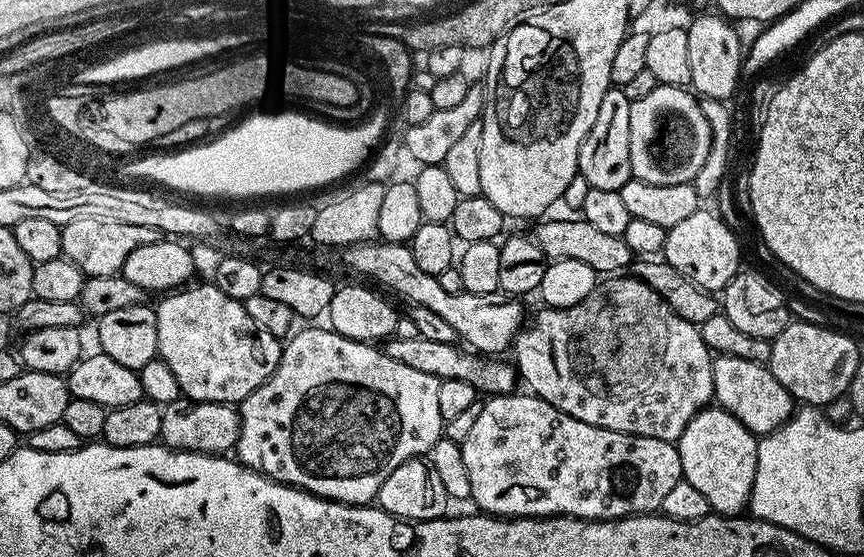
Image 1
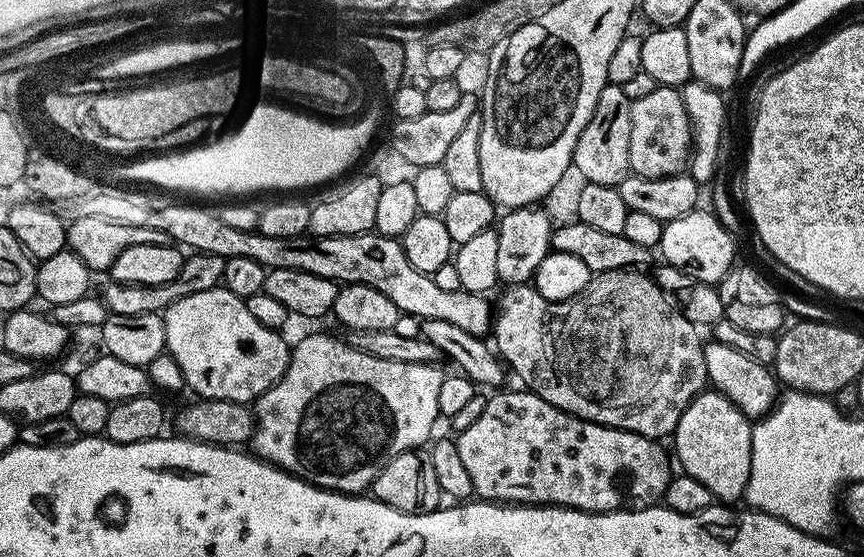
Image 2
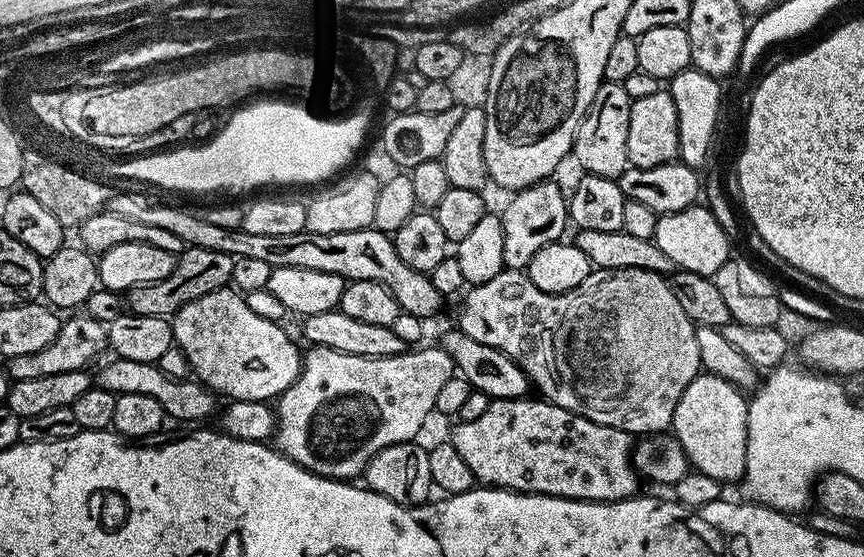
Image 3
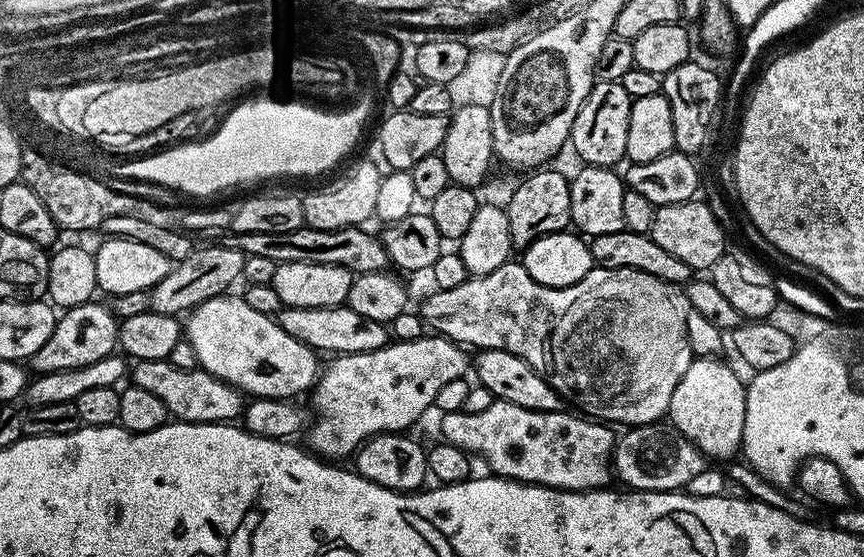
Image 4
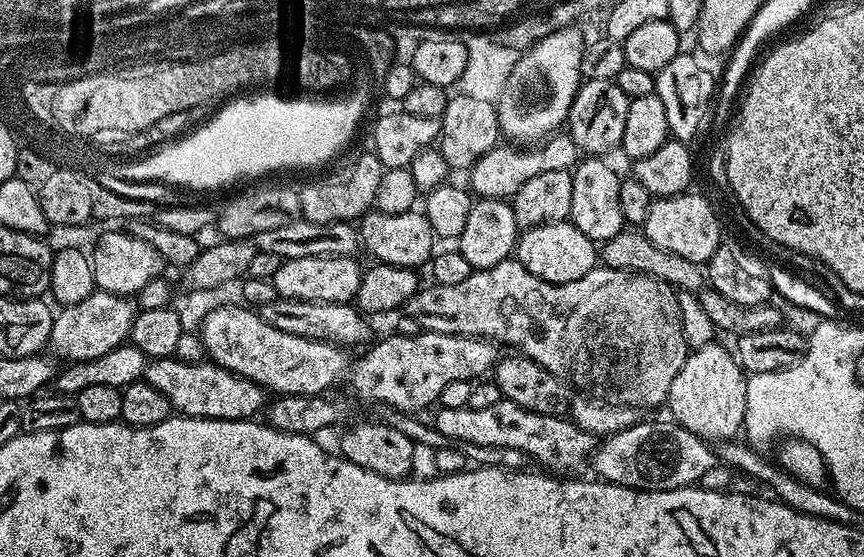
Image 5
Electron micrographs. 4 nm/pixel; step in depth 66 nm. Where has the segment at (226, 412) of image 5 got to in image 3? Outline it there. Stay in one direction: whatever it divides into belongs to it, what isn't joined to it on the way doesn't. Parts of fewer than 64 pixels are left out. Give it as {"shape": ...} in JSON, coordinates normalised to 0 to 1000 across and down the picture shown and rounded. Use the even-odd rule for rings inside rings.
{"shape":[[[130,643],[126,654],[120,654],[116,661],[116,670],[110,670],[110,688],[115,695],[133,704],[135,711],[141,707],[170,707],[171,713],[178,715],[183,722],[188,722],[190,731],[191,749],[204,754],[231,754],[227,758],[236,758],[245,738],[251,738],[250,724],[252,713],[249,704],[244,704],[237,689],[233,689],[226,679],[216,682],[207,682],[206,679],[192,679],[192,671],[188,671],[188,664],[179,654],[170,654],[169,650],[150,650],[149,646],[141,646],[138,643]]]}

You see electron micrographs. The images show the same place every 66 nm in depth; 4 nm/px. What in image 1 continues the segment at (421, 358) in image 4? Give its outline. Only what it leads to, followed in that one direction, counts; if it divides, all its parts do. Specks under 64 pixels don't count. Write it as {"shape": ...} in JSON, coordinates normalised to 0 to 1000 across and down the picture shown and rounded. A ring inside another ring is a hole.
{"shape":[[[352,585],[346,592],[339,594],[337,601],[332,605],[331,616],[328,619],[324,648],[319,659],[319,670],[309,682],[303,693],[299,693],[299,700],[294,700],[294,707],[289,707],[282,718],[278,720],[275,731],[278,736],[278,777],[275,779],[275,794],[271,806],[272,824],[277,826],[279,833],[285,835],[289,844],[301,847],[306,855],[311,855],[314,862],[321,862],[324,869],[333,869],[338,876],[347,876],[351,883],[358,883],[365,890],[372,890],[375,898],[385,898],[392,905],[425,905],[429,907],[434,899],[438,880],[442,880],[442,865],[447,865],[447,858],[451,858],[451,851],[456,851],[456,844],[461,844],[461,837],[465,837],[465,829],[471,826],[480,826],[490,820],[501,801],[502,794],[507,794],[512,786],[512,777],[515,765],[515,756],[512,750],[512,741],[507,738],[507,693],[510,682],[502,671],[488,671],[488,664],[479,664],[476,657],[470,657],[466,650],[456,650],[456,643],[451,643],[444,630],[439,623],[432,621],[431,618],[420,618],[413,610],[406,610],[400,607],[396,600],[385,596],[383,587],[374,585],[375,589],[361,589],[366,585]]]}

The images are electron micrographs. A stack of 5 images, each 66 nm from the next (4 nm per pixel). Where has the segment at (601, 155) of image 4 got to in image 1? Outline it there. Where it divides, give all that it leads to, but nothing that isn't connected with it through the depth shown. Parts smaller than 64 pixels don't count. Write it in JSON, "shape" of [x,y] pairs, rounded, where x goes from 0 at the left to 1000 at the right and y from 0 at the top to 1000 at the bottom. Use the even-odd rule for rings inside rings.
{"shape":[[[705,156],[701,169],[697,169],[697,185],[692,196],[692,212],[688,212],[688,226],[683,226],[683,241],[671,264],[671,305],[670,314],[678,320],[682,338],[692,341],[711,341],[716,345],[725,327],[733,321],[731,300],[729,298],[729,190],[731,181],[725,176],[721,156]]]}

